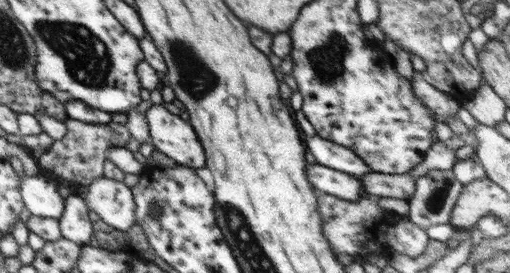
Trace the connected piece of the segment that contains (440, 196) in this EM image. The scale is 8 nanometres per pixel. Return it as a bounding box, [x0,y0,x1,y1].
[406,170,462,232]

